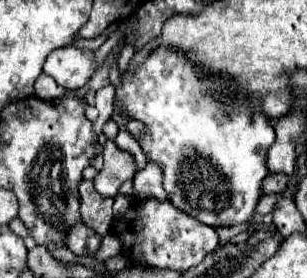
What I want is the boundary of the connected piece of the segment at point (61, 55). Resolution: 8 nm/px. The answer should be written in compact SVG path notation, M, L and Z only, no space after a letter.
M73 43L49 53L43 71L65 89L81 89L95 71L95 51L79 49Z

